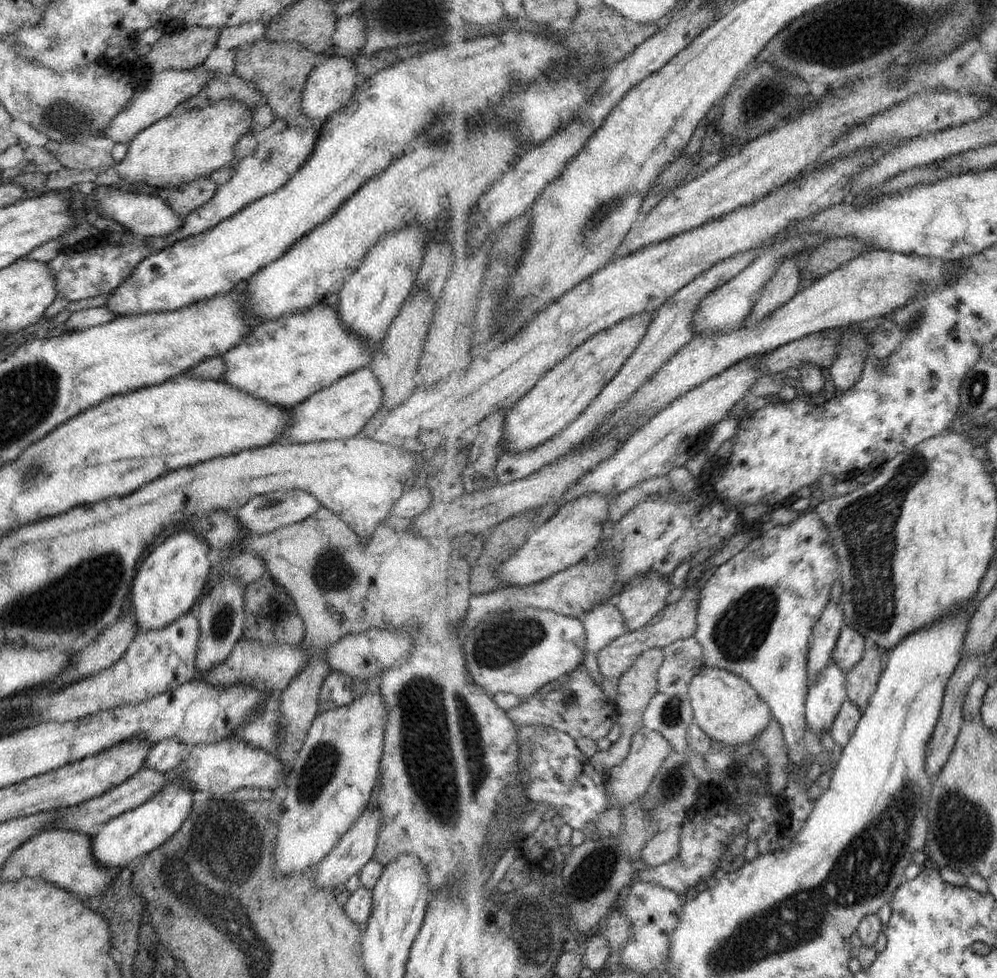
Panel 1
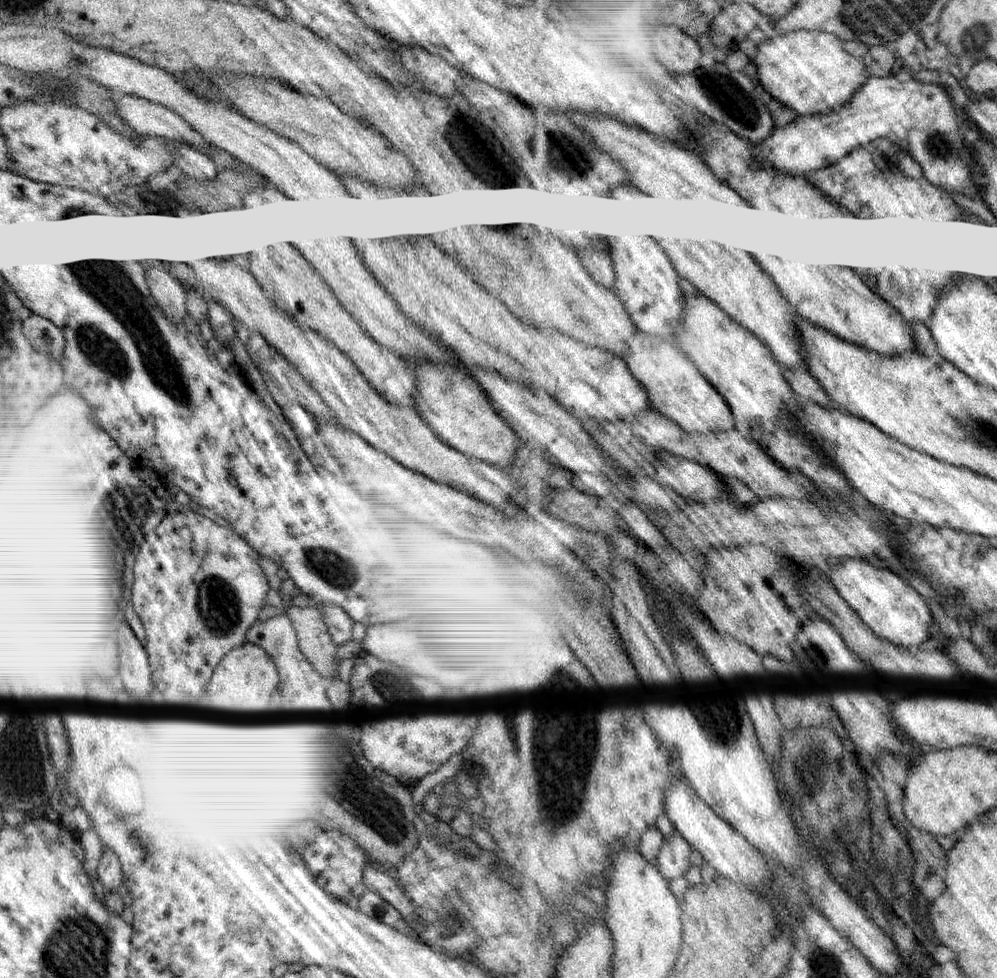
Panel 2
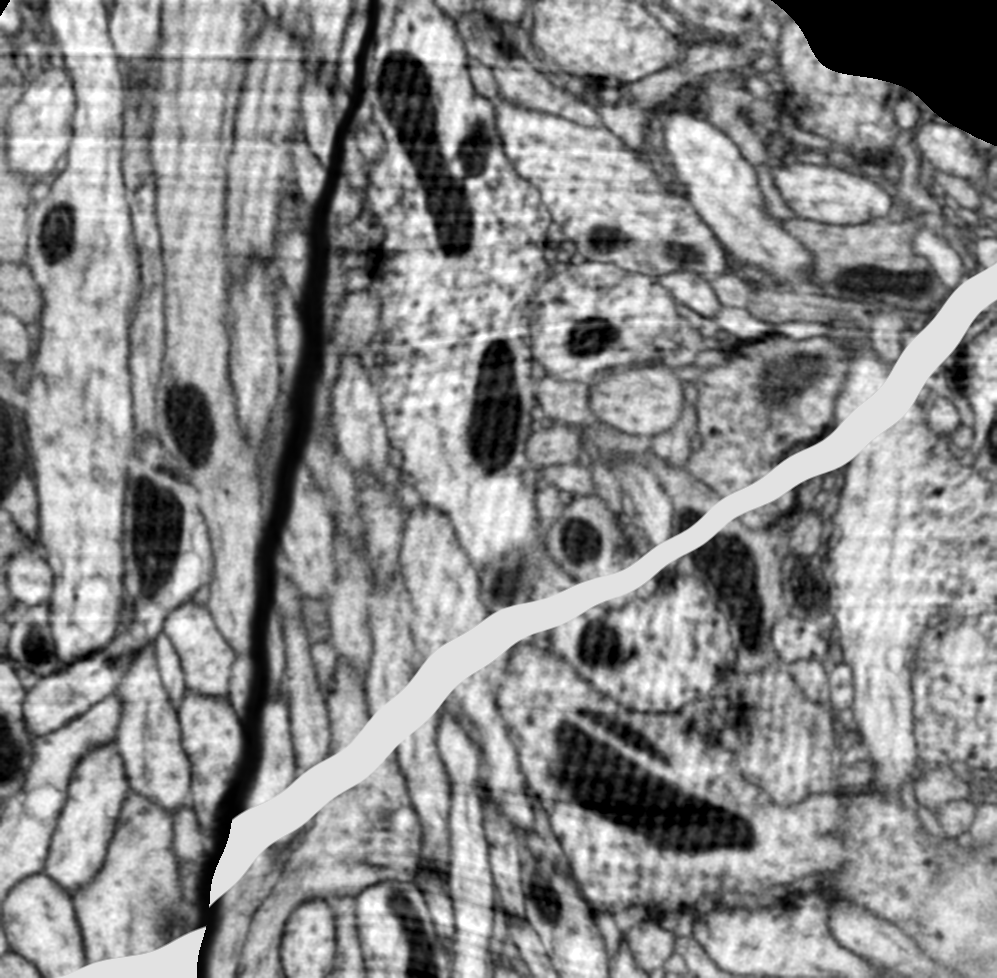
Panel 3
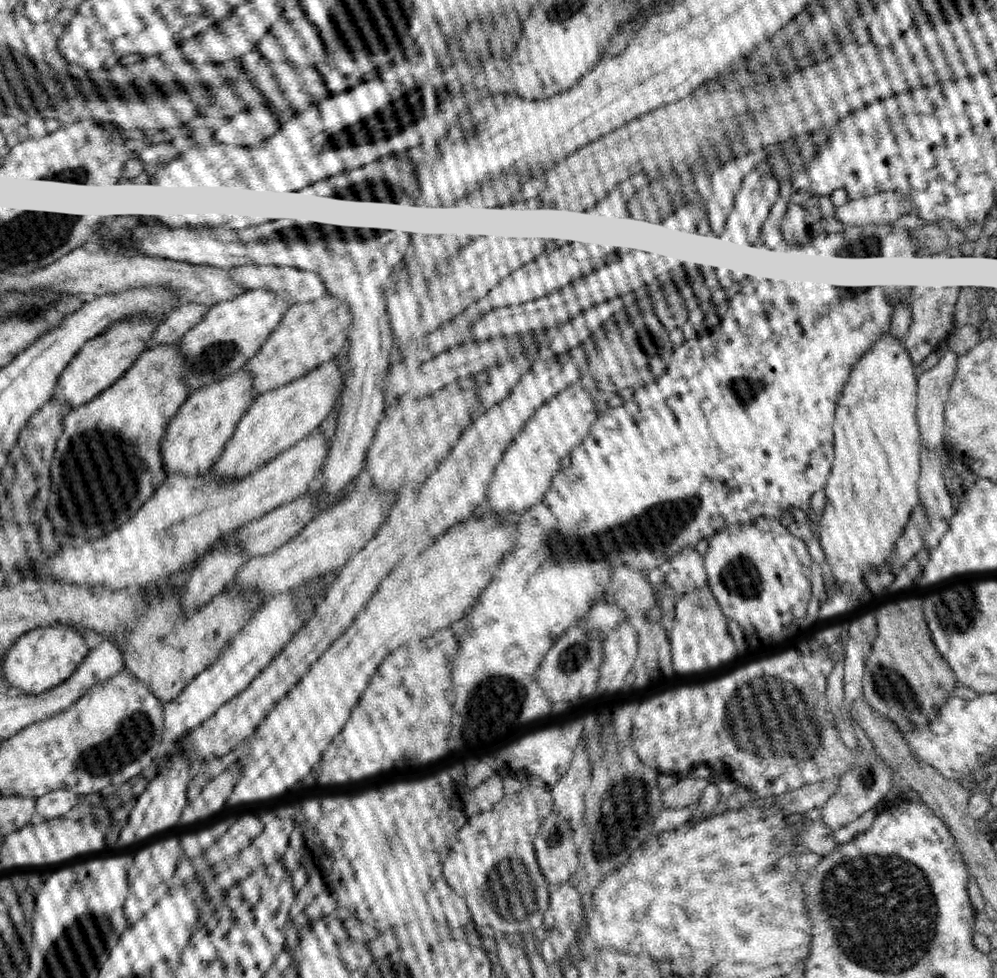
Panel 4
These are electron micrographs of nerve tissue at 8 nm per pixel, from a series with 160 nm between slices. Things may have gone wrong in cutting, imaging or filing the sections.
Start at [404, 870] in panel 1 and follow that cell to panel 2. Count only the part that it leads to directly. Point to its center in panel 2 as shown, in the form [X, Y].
[643, 917]

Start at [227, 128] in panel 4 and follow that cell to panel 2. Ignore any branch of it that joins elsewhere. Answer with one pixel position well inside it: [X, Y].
[680, 54]

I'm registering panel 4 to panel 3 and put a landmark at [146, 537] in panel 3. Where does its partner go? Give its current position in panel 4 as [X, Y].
[369, 183]

